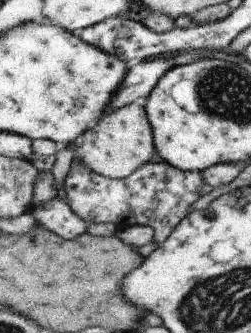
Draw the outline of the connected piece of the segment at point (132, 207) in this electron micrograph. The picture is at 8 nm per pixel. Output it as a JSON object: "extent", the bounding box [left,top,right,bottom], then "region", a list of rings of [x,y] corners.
{"extent":[62,153,203,247],"region":[[[75,153],[62,195],[73,212],[85,219],[88,225],[113,223],[118,230],[135,225],[151,226],[154,229],[154,242],[159,247],[169,239],[177,225],[190,215],[191,207],[203,196],[199,191],[203,185],[203,172],[184,171],[164,161],[145,163],[137,173],[125,179],[111,179],[94,173]]]}

